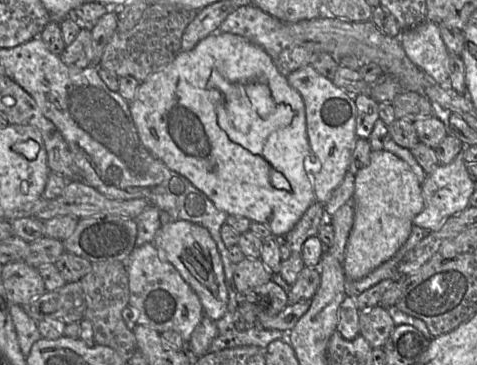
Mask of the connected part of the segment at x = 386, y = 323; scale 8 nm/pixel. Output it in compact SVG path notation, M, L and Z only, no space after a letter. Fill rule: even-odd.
M380 305L359 311L359 333L372 348L382 348L395 326L387 309Z

